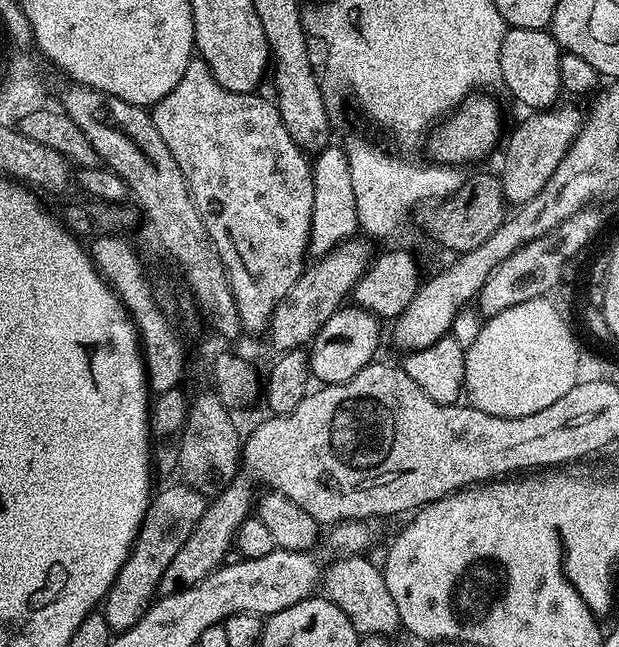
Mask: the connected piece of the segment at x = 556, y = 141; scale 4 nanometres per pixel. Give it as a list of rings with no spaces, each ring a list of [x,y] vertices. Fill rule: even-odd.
[[[560,107],[533,111],[509,136],[507,133],[506,143],[503,145],[504,169],[499,169],[498,175],[505,201],[509,205],[519,206],[530,202],[534,194],[538,194],[542,186],[550,182],[550,174],[558,170],[558,162],[562,162],[566,150],[570,150],[574,138],[580,132],[582,112],[576,108]]]

